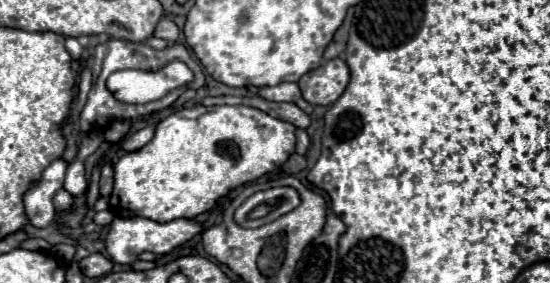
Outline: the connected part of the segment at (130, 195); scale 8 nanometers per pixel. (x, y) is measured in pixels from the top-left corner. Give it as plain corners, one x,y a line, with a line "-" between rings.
216,105
179,110
156,127
154,139
114,165
110,211
118,217
148,217
160,223
206,213
230,189
280,167
296,145
294,125
254,107

